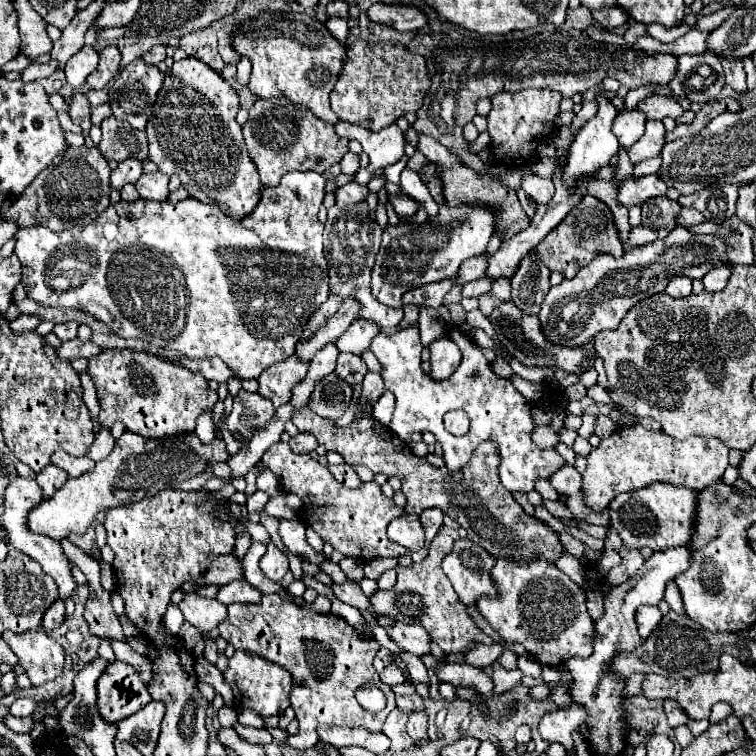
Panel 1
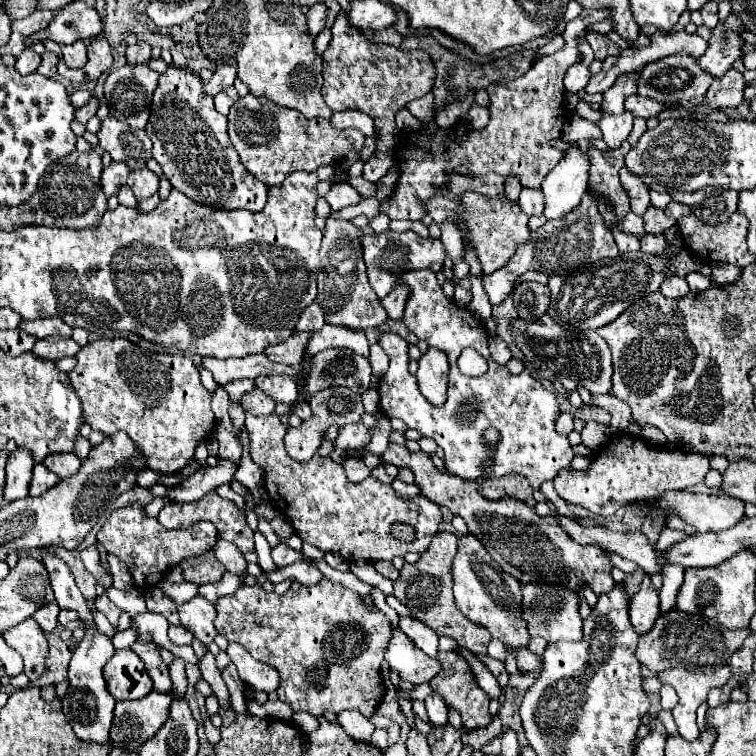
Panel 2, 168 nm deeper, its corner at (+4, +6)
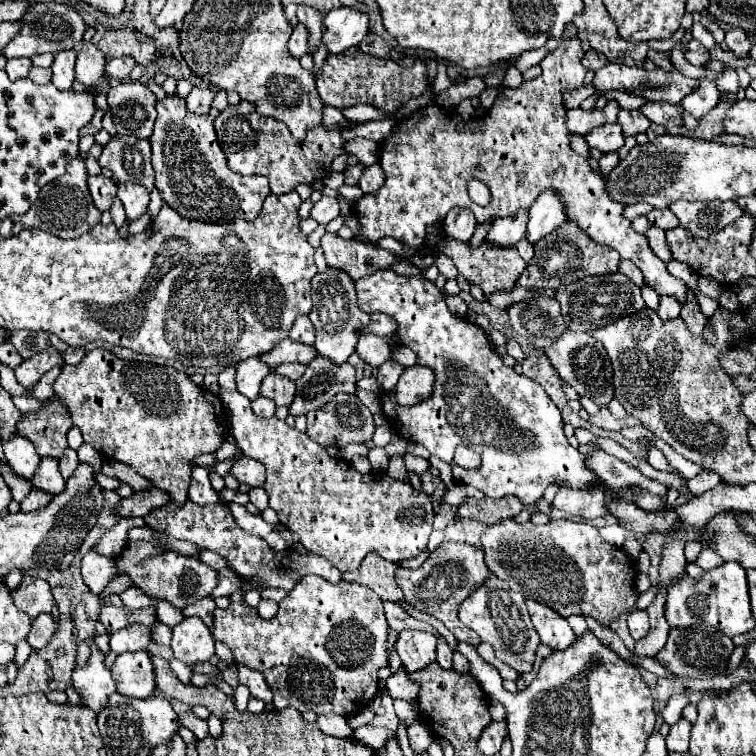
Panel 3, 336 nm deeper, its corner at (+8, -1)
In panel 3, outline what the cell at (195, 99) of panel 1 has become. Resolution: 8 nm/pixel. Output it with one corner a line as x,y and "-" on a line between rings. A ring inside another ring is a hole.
176,95
158,101
156,111
158,117
156,117
154,133
150,137
150,145
152,145
152,167
156,173
156,189
160,191
164,203
172,207
176,213
180,213
182,217
192,221
204,221
204,223
230,223
236,219
254,221
262,209
266,195
270,193
268,179
262,175
244,177
226,167
226,157
214,133
214,117
190,113
186,109
186,101

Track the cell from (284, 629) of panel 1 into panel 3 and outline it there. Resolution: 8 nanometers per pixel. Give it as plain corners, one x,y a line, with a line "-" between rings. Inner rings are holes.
318,575
302,577
296,587
280,601
276,617
262,619
256,609
244,603
230,603
228,609
216,609
212,635
230,647
234,663
256,669
264,675
266,685
274,693
274,707
294,707
298,711
352,715
358,709
366,709
378,693
378,669
388,665
386,635
388,621
380,597
360,583
332,585

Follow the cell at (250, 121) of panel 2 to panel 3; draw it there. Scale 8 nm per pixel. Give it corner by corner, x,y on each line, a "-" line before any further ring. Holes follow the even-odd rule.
240,101
238,105
228,105
214,119
214,131
226,155
228,167
240,175
268,177
270,191
274,195
290,193
300,183
310,185
314,181
322,181
330,173
332,159
344,153
342,149
344,139
338,129
328,129
324,125
318,125
316,129
310,129
302,141
298,141
290,135
290,129
282,121
258,115
254,105
248,101

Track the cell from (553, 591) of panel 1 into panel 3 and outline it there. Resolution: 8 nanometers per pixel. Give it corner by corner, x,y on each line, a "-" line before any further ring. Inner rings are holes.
528,601
526,605
528,605
528,613
532,617
532,623
544,645
548,645
552,649
566,649
576,641
576,635
570,629
568,621
564,617
560,617
556,611
552,611
550,607
536,603
536,601

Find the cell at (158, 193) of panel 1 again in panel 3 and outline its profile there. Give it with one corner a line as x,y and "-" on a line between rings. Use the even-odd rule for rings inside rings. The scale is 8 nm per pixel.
120,183
118,185
118,197
124,203
126,217
130,221
144,215
146,207
150,203
150,193
144,187
140,187
138,183

